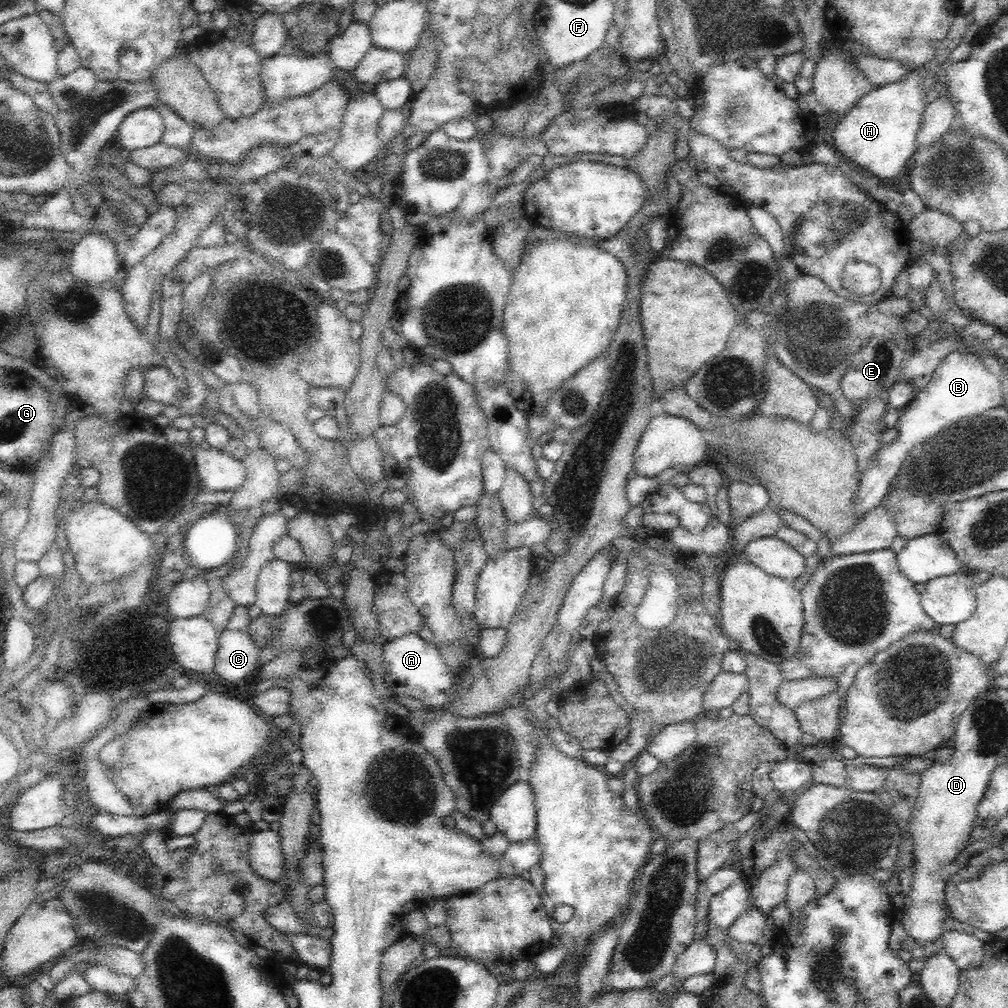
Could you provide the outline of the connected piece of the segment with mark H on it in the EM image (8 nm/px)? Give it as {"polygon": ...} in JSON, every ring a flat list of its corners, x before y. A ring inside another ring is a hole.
{"polygon":[[923,69,909,71,902,80,874,87,864,94,836,124,833,131,836,152,880,179,898,176,916,150,916,134,927,105,922,89,924,73]]}

